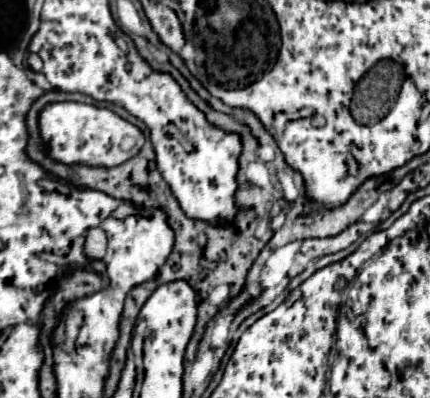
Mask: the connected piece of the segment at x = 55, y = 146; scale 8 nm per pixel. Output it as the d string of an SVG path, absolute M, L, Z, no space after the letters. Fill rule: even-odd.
M72 101L48 105L40 115L40 133L50 155L68 165L84 163L92 167L114 167L134 157L144 145L144 133L130 121L122 119L110 109Z

